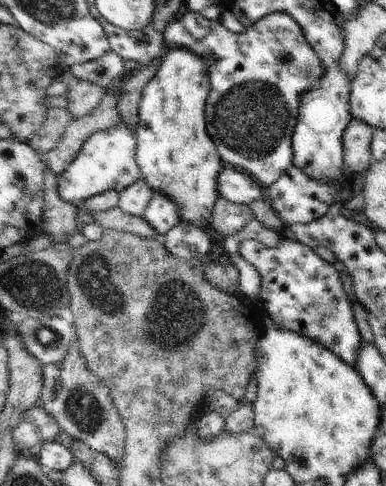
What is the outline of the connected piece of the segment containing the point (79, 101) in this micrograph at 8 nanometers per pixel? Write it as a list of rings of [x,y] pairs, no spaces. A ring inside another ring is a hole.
[[[62,70],[56,76],[57,83],[66,84],[67,108],[74,115],[74,119],[90,114],[102,100],[106,88],[80,80],[71,70]]]

